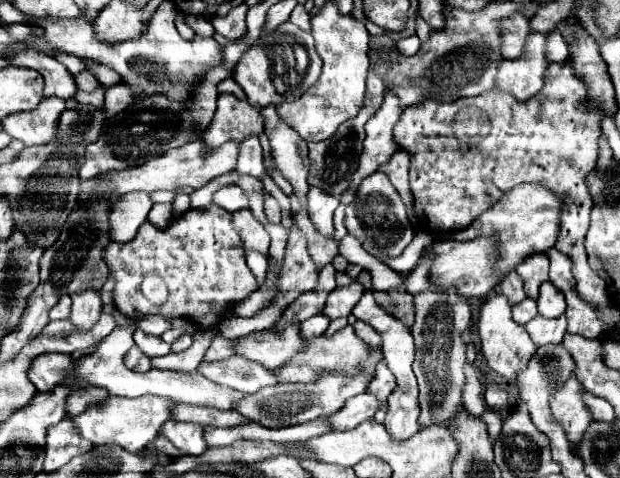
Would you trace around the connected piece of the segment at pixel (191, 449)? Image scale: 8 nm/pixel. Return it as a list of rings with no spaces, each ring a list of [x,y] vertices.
[[[166,421],[160,435],[168,437],[184,455],[202,455],[206,451],[204,427],[200,427],[200,425]]]

